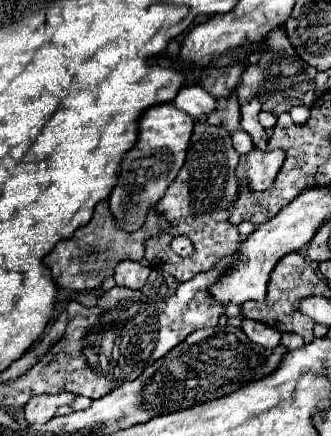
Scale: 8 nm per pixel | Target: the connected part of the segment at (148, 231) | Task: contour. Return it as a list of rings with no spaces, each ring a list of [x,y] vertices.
[[[100,201],[94,209],[94,215],[88,225],[82,225],[74,237],[60,241],[52,253],[46,257],[48,269],[52,271],[52,279],[60,289],[70,289],[70,291],[84,291],[84,289],[94,289],[102,283],[102,279],[114,275],[114,267],[124,261],[142,261],[144,259],[144,245],[150,237],[156,237],[158,233],[166,233],[170,229],[170,221],[162,217],[162,213],[156,207],[150,207],[150,213],[146,215],[146,221],[140,229],[134,233],[126,233],[110,213],[108,201]]]

